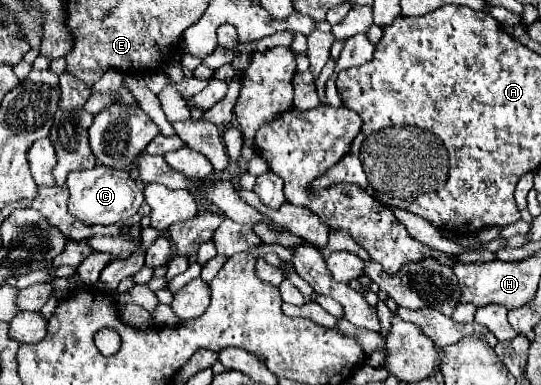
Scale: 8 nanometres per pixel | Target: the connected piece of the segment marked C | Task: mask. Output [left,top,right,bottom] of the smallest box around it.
[67,166,143,226]

